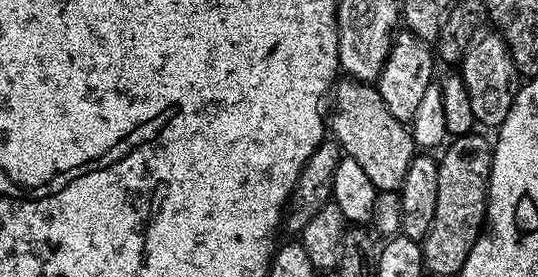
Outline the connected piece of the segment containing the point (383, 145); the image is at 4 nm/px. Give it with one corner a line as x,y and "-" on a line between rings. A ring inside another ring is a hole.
337,81
334,98
335,94
336,103
330,106
331,137
333,134
337,144
344,149
343,153
355,160
366,176
370,176
370,184
374,184
376,191
399,191
413,158
418,154
411,129
405,123
394,120
390,108
386,108
386,100
382,100
382,96
375,93
367,82

